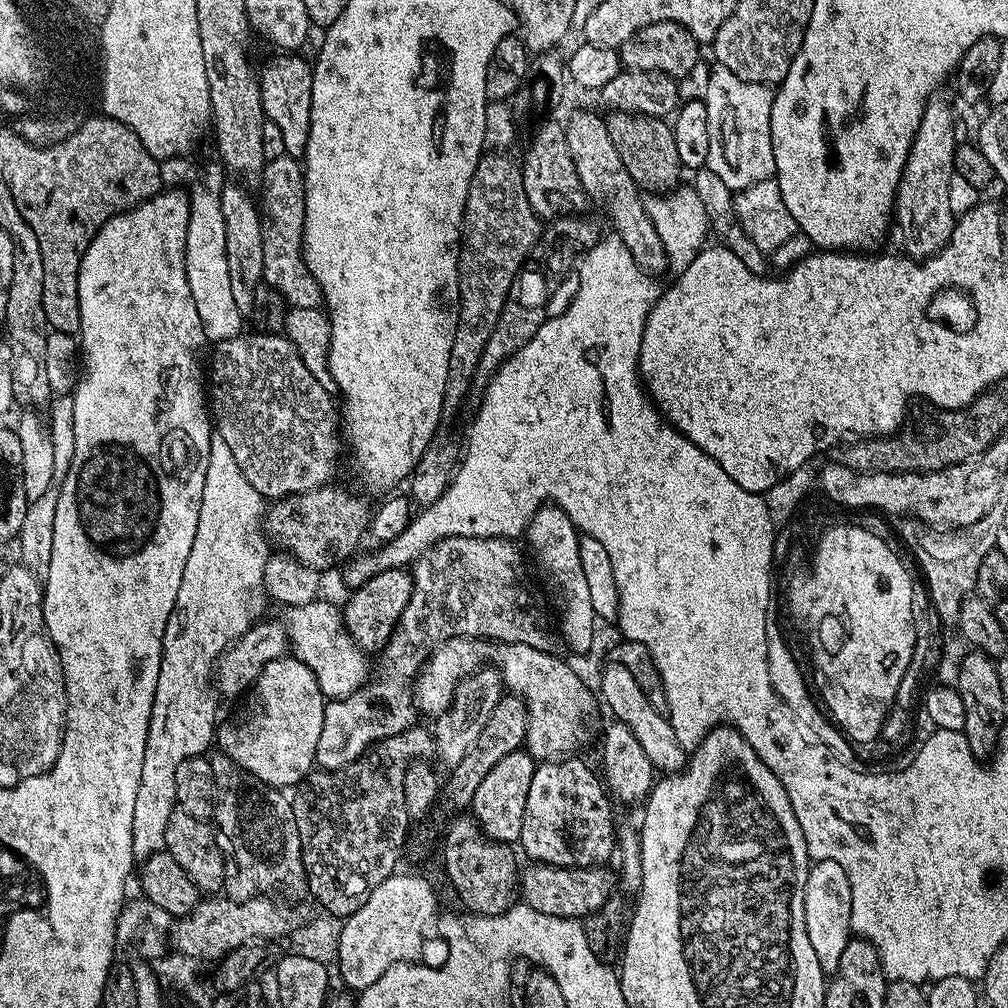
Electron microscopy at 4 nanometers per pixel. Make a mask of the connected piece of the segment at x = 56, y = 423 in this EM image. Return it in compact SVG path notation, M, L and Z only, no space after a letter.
M60 394L51 401L52 420L48 424L48 433L54 446L54 478L50 486L42 493L42 498L31 501L26 510L26 518L22 518L22 530L18 537L20 556L23 567L26 567L41 578L48 575L50 556L54 550L54 510L58 510L58 494L62 482L66 478L66 470L70 470L70 462L74 458L74 402L71 395Z

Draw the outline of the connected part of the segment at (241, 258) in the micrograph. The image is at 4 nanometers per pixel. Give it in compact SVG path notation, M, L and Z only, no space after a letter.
M225 183L220 191L222 218L226 218L226 266L230 277L230 291L242 314L251 313L254 306L254 290L264 283L262 270L262 219L261 209L252 202L252 196L243 183Z

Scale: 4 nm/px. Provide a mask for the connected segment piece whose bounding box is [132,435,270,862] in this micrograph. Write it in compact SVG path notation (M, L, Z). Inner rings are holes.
M213 435L206 462L206 482L202 486L202 510L198 510L198 534L194 534L194 546L190 550L190 558L186 558L186 571L178 586L178 598L174 598L174 610L166 622L158 686L154 690L150 726L146 734L146 758L142 758L142 782L138 782L138 798L134 798L132 855L137 861L143 862L155 852L164 851L166 822L170 822L170 814L177 811L174 774L178 770L178 762L186 762L186 758L191 756L203 756L213 747L214 733L218 728L218 696L213 688L216 662L235 640L245 636L252 627L257 619L256 607L260 604L260 596L262 600L264 567L270 555L270 540L265 535L265 511L265 497L250 486L246 474L242 474L238 462L234 462L230 446L226 446L220 436Z

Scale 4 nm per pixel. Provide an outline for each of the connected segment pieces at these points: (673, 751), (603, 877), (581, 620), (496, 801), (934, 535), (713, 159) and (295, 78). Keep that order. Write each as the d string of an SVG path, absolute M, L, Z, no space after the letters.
M611 662L605 664L604 673L600 676L600 692L598 688L598 696L602 704L605 704L616 715L613 717L619 723L625 724L632 730L642 749L648 755L648 760L657 771L664 774L680 771L686 763L686 750L674 738L673 726L668 721L667 715L654 710L654 706L646 702L646 694L642 694L638 682L634 682L634 677L630 675L630 670L626 670L626 666Z
M532 862L529 868L519 873L518 892L523 903L534 910L551 916L561 916L575 920L597 912L609 896L618 888L618 876L608 866L589 866L587 868L559 868L557 864Z
M544 502L532 516L528 524L528 544L536 555L536 564L544 571L544 584L548 587L548 596L556 607L556 616L560 619L560 632L572 652L588 652L595 642L598 617L594 602L590 602L590 589L586 583L586 574L582 571L582 558L578 558L578 546L581 533L574 522L559 506Z
M526 750L511 752L482 778L470 805L471 815L484 829L490 840L515 845L522 834L522 822L526 818L526 794L530 794L530 778L534 778L537 761Z
M911 518L902 523L904 523L900 530L902 538L910 546L922 568L923 581L928 587L929 596L940 620L946 624L955 623L959 619L961 603L975 591L982 559L997 547L997 533L984 532L983 521L969 527L951 530L933 529Z
M716 64L709 74L709 86L704 96L706 118L710 126L710 154L706 167L733 193L741 192L754 182L771 180L776 175L774 146L770 134L770 110L773 89L767 84L755 84L730 74L726 66Z
M276 54L272 61L260 70L258 79L260 82L260 101L264 107L264 115L267 120L278 126L284 142L284 155L303 157L306 150L306 142L310 142L310 102L312 101L312 64L304 61L300 54Z

